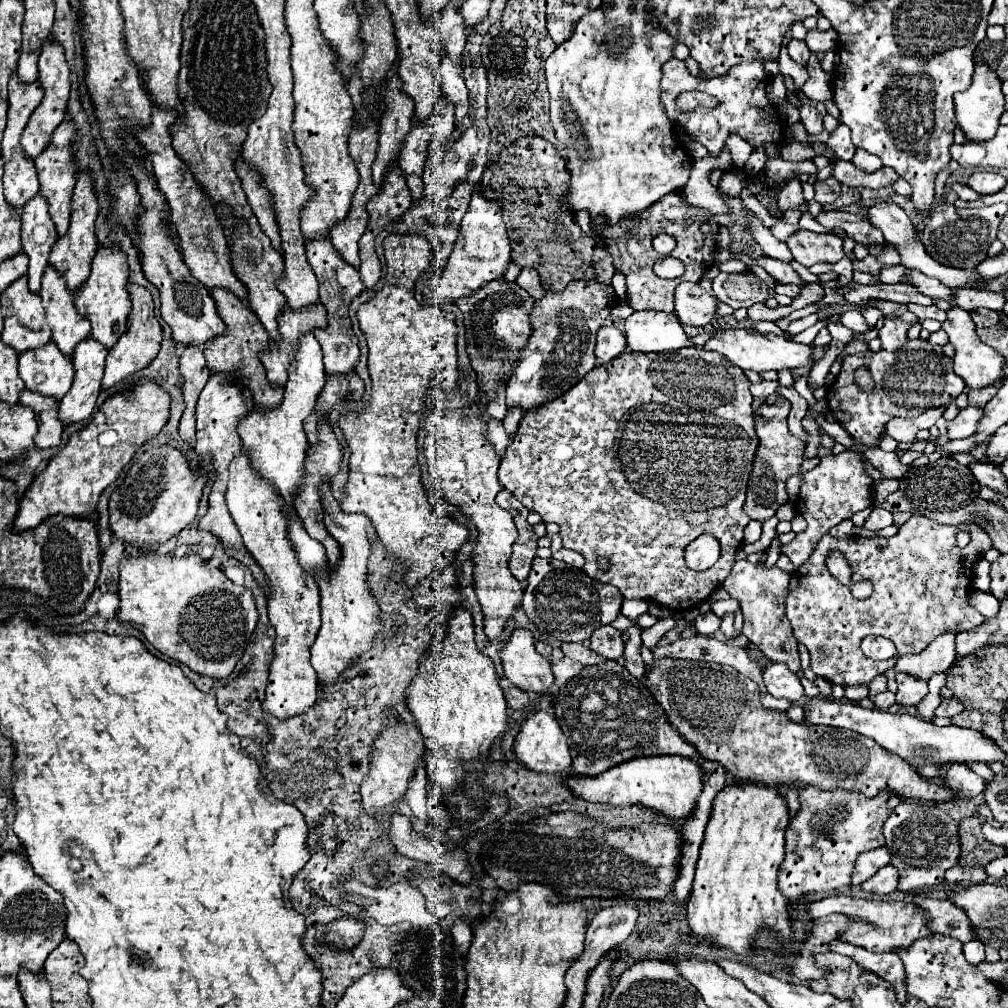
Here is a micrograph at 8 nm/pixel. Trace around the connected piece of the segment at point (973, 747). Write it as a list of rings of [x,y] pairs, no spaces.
[[[810,699],[804,705],[804,723],[830,725],[830,727],[842,727],[842,729],[856,731],[860,735],[874,739],[886,751],[902,757],[904,761],[910,761],[910,765],[914,767],[924,767],[924,765],[934,765],[934,763],[966,763],[966,761],[988,763],[988,761],[1006,759],[1006,753],[998,749],[994,741],[990,741],[978,731],[962,729],[956,725],[936,727],[932,721],[924,721],[908,713],[894,715],[894,711],[864,709],[860,705],[832,701],[832,699]]]

